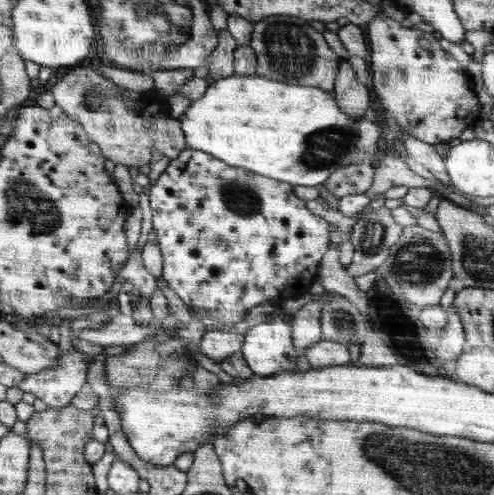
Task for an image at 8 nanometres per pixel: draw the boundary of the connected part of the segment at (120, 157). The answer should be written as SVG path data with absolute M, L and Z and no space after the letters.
M79 68L65 74L51 92L55 104L61 106L67 116L77 119L89 138L101 149L103 156L115 164L139 168L150 163L153 148L163 152L170 160L186 149L178 119L169 115L169 104L160 102L162 98L155 88L142 93L137 100L127 99L122 96L127 91L111 79L99 75L93 68Z

